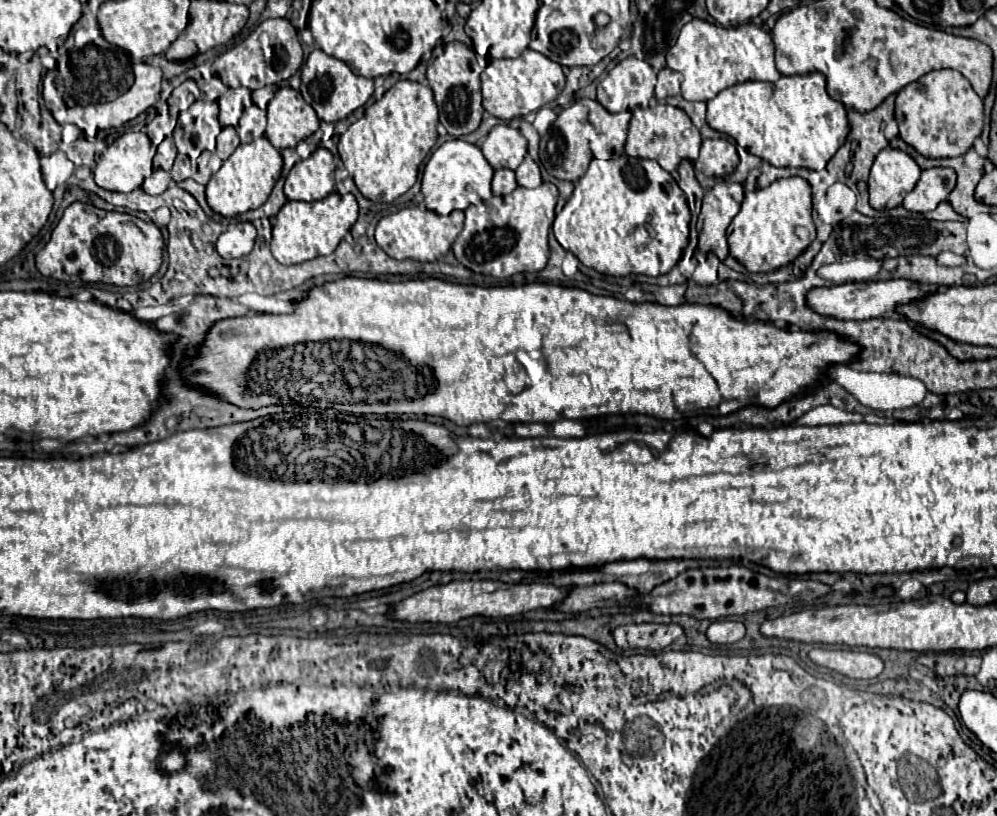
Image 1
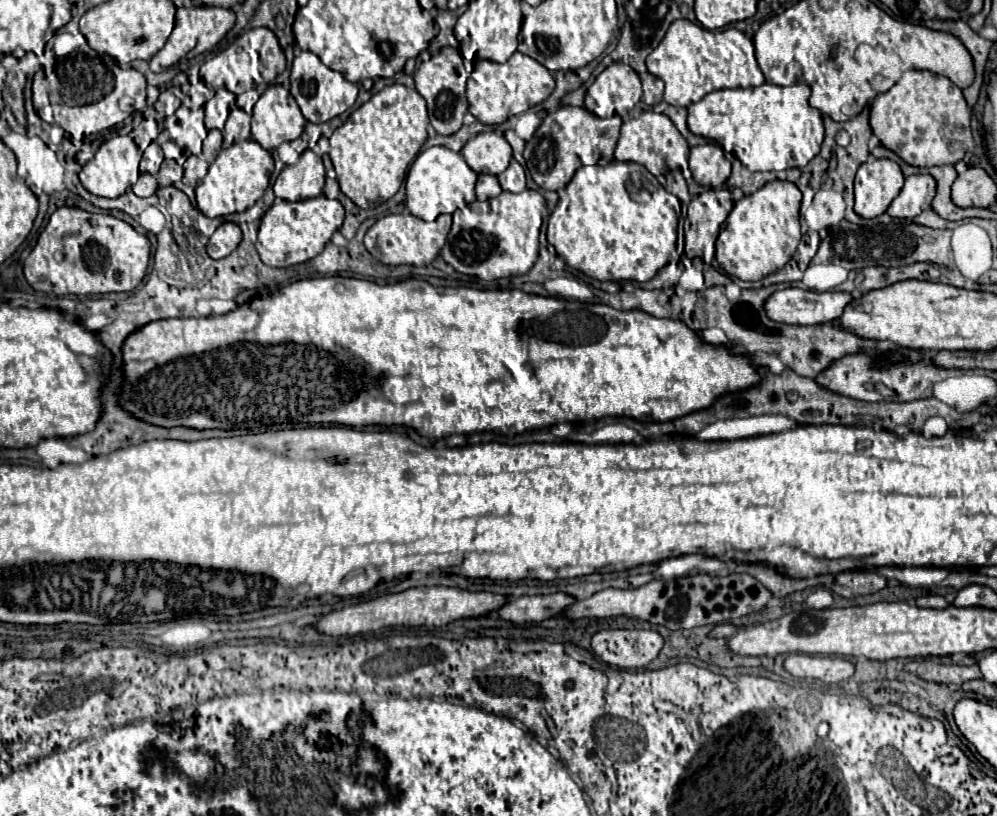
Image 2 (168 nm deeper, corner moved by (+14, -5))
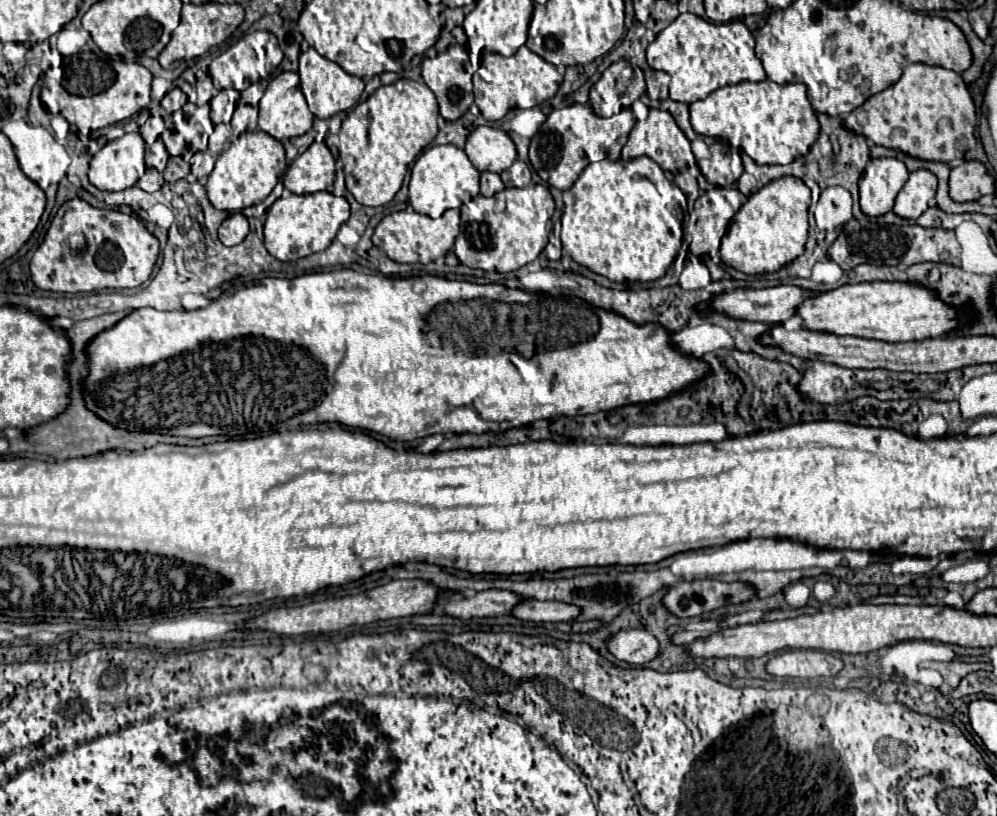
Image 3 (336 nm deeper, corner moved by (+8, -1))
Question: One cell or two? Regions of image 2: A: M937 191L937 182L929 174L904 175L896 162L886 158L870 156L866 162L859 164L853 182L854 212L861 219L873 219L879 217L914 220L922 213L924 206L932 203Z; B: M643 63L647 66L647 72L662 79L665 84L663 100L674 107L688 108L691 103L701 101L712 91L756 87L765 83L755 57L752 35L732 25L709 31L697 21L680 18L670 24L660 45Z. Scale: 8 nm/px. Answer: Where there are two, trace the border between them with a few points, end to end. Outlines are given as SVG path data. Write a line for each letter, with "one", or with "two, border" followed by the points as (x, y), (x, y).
A: two, border (905, 178), (898, 194), (889, 203), (886, 215)
B: one

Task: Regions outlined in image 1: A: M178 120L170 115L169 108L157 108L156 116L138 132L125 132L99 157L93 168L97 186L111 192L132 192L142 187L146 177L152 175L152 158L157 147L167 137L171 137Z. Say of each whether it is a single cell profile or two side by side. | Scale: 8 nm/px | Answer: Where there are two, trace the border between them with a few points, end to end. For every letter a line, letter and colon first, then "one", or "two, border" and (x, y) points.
A: two, border (138, 131), (141, 131), (149, 139), (151, 145), (156, 150)

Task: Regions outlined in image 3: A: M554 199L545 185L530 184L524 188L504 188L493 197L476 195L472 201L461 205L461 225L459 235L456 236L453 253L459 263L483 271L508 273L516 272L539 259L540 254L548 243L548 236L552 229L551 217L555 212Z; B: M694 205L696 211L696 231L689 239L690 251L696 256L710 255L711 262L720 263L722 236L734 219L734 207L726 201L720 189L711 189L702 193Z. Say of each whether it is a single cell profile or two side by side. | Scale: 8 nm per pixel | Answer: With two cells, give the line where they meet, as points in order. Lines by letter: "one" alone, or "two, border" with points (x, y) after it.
A: one
B: one

